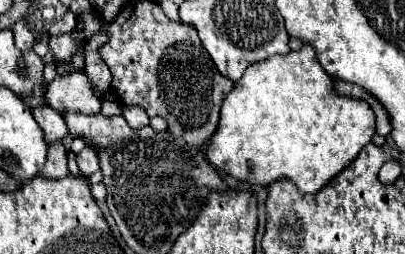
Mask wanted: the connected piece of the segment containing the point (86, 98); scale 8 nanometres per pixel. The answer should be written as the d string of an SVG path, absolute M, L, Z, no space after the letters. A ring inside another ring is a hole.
M71 71L63 77L57 75L49 85L49 103L57 111L73 109L81 113L99 113L103 95L97 95L85 71Z

